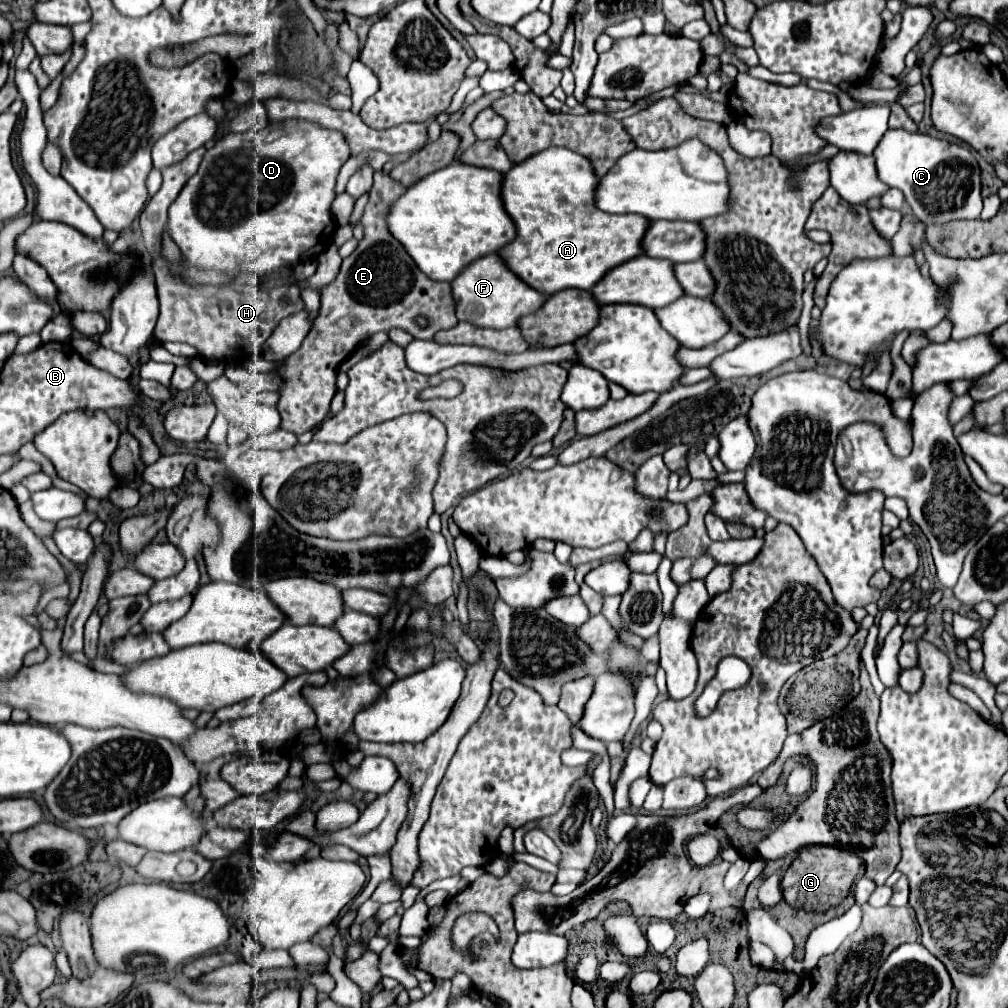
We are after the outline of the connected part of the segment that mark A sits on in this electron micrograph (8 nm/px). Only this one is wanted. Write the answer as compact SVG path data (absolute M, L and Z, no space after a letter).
M544 149L528 157L526 161L514 165L504 173L502 181L502 203L508 215L516 225L516 239L504 249L498 251L508 269L518 275L526 285L534 287L542 295L552 295L556 291L574 287L574 289L592 289L596 281L600 281L610 269L616 265L640 255L640 237L644 229L648 229L650 221L644 217L632 215L610 215L594 207L594 191L598 185L598 177L592 173L592 167L584 157L568 151L568 149Z

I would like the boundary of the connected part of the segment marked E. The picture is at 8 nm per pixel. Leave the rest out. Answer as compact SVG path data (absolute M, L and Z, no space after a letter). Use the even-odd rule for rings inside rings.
M384 171L374 173L374 185L362 215L364 239L358 243L354 253L342 261L338 277L322 291L320 315L300 349L278 367L280 375L286 379L278 401L278 413L282 417L280 427L286 431L296 435L304 433L326 417L330 401L336 395L338 365L350 357L368 335L404 329L414 339L432 339L434 333L458 325L450 285L424 277L408 253L404 253L402 245L386 231L384 221L388 209L400 193L404 193L404 185L400 181L394 181ZM416 315L426 315L430 319L430 327L420 329L414 323Z

